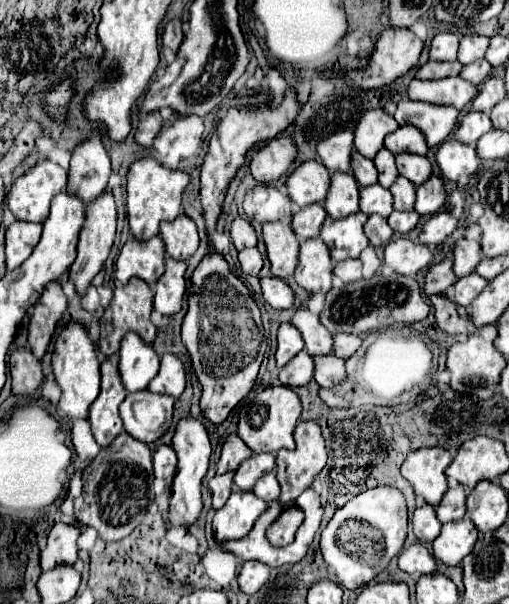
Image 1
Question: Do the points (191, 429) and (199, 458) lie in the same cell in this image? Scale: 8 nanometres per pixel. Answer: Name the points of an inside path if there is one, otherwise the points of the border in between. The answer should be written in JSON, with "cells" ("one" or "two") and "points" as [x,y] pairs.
{"cells":"one","points":[[197,444]]}

